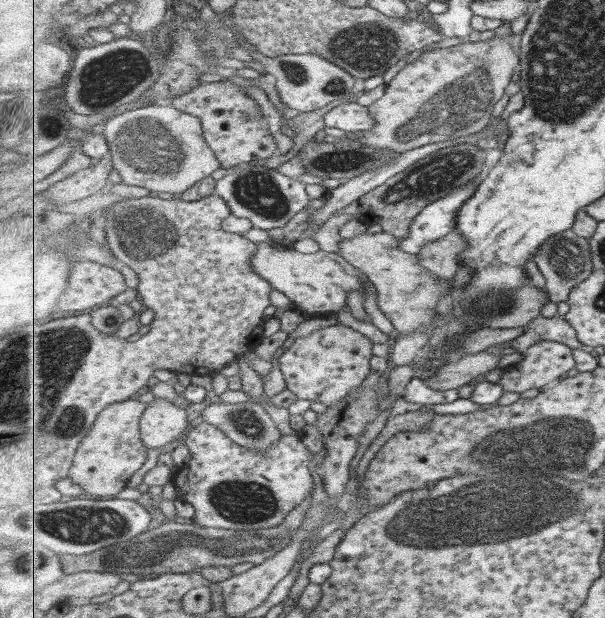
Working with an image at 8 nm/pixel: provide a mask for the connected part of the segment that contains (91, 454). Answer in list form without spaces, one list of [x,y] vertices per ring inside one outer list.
[[[133,398],[112,404],[102,412],[89,435],[84,438],[75,456],[76,464],[71,479],[86,490],[86,496],[96,498],[116,497],[128,487],[134,476],[146,466],[152,457],[141,433],[142,415],[150,410],[150,404]]]

